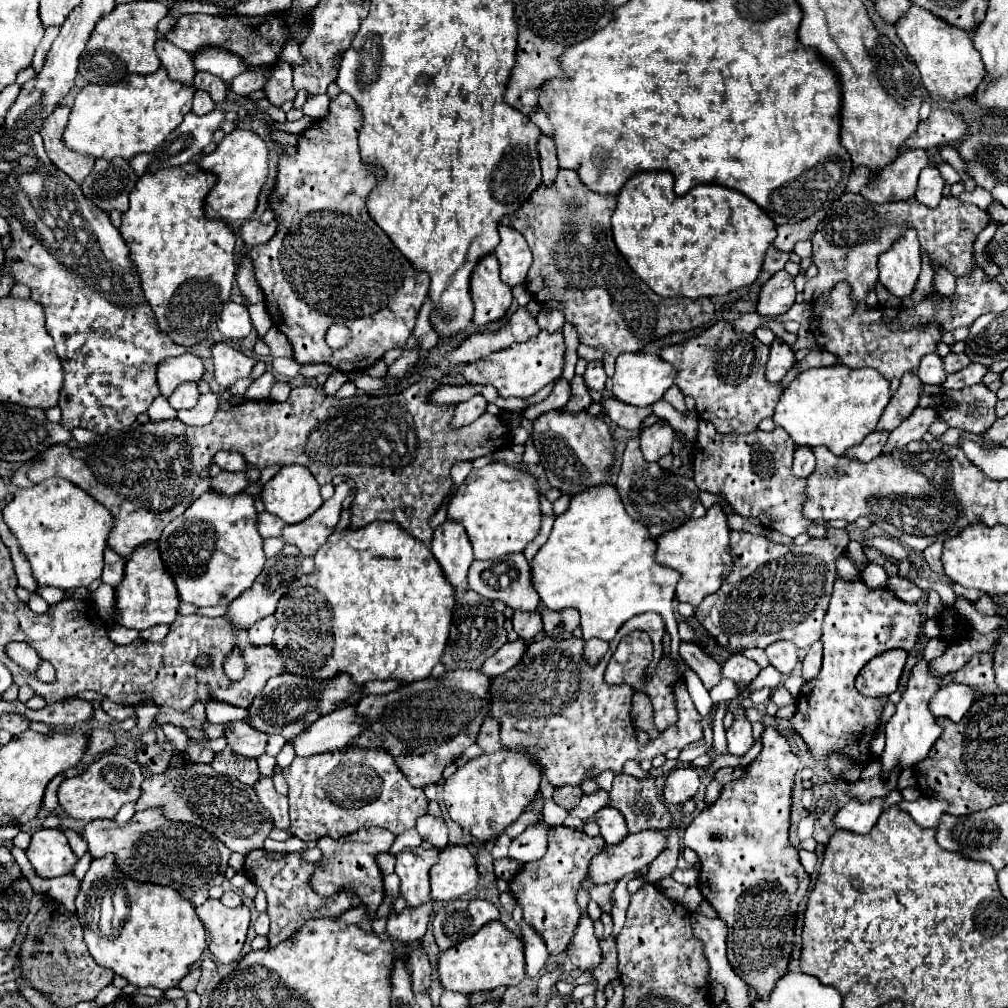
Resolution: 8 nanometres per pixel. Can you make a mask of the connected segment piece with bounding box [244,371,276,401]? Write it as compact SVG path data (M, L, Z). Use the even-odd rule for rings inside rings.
M266 371L262 377L258 377L258 379L248 387L248 391L244 393L244 399L248 399L248 401L268 399L268 393L270 393L270 387L272 387L272 383L274 383L274 381L276 381L274 373Z

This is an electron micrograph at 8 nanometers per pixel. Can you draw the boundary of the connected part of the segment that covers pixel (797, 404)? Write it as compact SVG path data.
M830 365L800 373L780 395L772 415L776 427L782 427L792 441L802 445L824 445L834 455L844 455L852 445L858 445L876 427L890 401L890 383L876 369L850 369L846 365Z

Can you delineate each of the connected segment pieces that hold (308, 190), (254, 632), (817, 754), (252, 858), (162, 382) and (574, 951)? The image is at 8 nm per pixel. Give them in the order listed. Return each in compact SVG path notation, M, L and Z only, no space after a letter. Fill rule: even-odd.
M340 91L334 99L330 99L328 115L316 119L298 137L296 155L294 157L280 155L276 185L268 195L268 199L272 199L268 209L274 213L278 231L268 243L258 245L256 249L250 251L256 267L254 269L256 281L264 291L266 311L272 317L272 323L292 343L294 359L300 365L326 363L342 373L362 371L372 363L376 363L378 359L382 359L382 355L388 349L406 347L418 311L424 299L428 297L428 281L430 281L426 273L412 269L412 265L408 265L404 255L392 245L386 233L372 221L372 217L368 219L366 197L374 189L376 181L380 181L380 173L378 175L372 173L362 163L358 151L360 125L362 117L360 111L356 109L356 103L352 101L352 97L348 97L348 93ZM386 281L388 283L392 281L394 295L382 291L390 289ZM334 323L346 323L352 329L352 339L342 349L330 349L324 343L326 331Z
M274 615L264 617L264 621L258 621L256 625L252 625L252 629L248 631L252 645L254 645L254 647L270 645L270 643L272 643L274 629L276 629L276 617L274 617Z
M836 579L822 627L824 663L820 673L812 681L804 683L798 695L798 711L792 717L792 725L810 747L814 759L826 763L830 753L840 753L854 761L854 767L842 777L848 783L856 781L862 773L862 765L868 763L868 743L878 727L882 707L886 705L886 697L862 697L854 687L854 679L872 657L888 649L912 651L920 633L922 617L918 605L896 601L888 589L872 591L860 579L856 583Z
M256 849L246 855L244 871L248 879L262 887L266 893L266 913L270 917L270 947L276 947L280 941L288 939L294 931L298 931L310 917L338 917L352 905L356 905L354 893L338 893L336 897L320 897L308 885L308 877L312 875L312 863L302 861L302 853L268 853L264 849Z
M184 353L178 357L164 359L158 365L158 387L162 397L170 397L172 391L188 381L198 383L204 375L204 363L198 355Z
M582 911L576 935L568 945L568 959L578 969L594 969L602 961L602 951L594 935L594 923L590 921L586 911Z

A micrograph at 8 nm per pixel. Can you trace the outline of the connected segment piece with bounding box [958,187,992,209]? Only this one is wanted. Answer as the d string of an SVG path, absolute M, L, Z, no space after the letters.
M976 187L974 193L960 193L958 199L960 201L966 201L966 203L974 203L980 209L988 209L988 205L992 203L992 195L988 191L984 191L982 187Z

